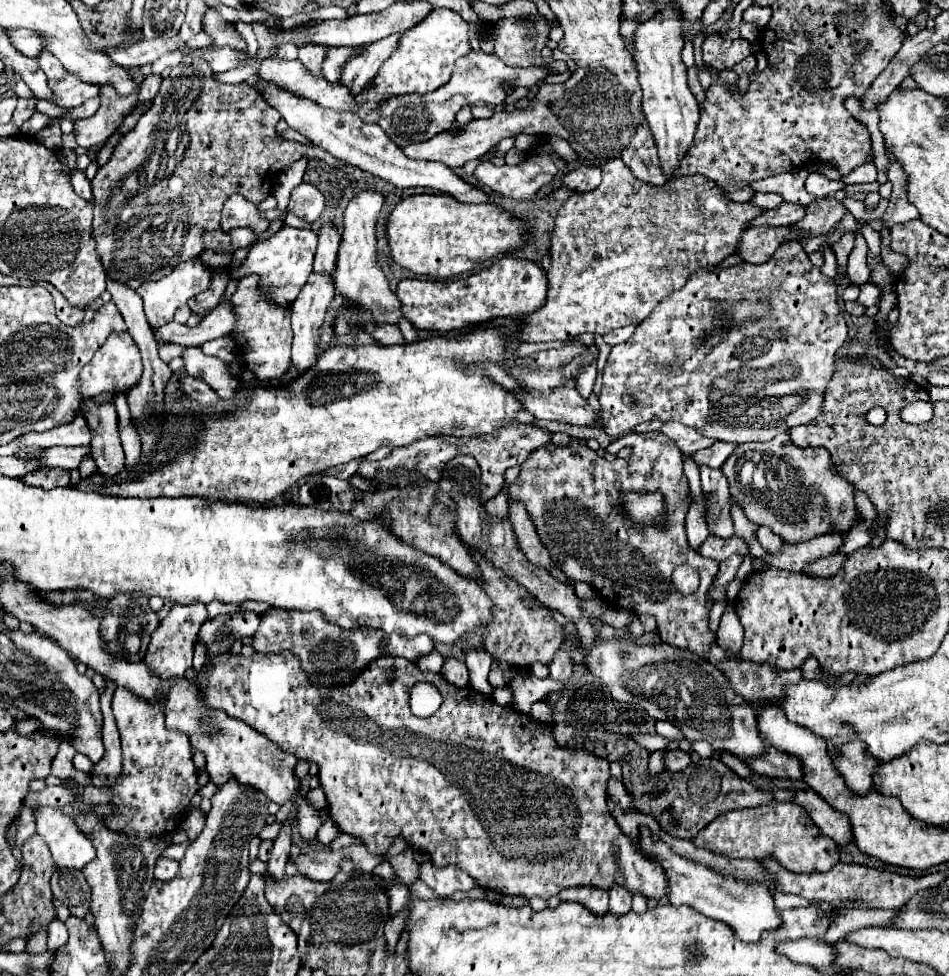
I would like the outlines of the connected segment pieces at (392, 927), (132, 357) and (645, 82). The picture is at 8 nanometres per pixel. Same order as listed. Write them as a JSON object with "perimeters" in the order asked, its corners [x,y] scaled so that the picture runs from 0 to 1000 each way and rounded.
{"perimeters":[[[[424,933],[421,940],[413,940],[407,948],[405,948],[405,960],[407,960],[407,970],[409,970],[409,981],[415,978],[415,972],[417,972],[417,966],[421,962],[421,954],[426,950],[426,944],[428,942],[428,935]]],[[[135,340],[119,341],[114,345],[112,351],[99,362],[97,370],[86,378],[84,382],[84,403],[86,407],[99,407],[101,403],[118,403],[118,401],[129,401],[145,392],[150,382],[150,370],[148,370],[148,360],[145,353]]],[[[704,7],[689,15],[689,19],[672,26],[668,40],[668,65],[674,75],[677,89],[677,114],[685,126],[687,138],[693,149],[698,175],[708,179],[729,149],[736,126],[736,103],[725,89],[723,67],[717,60],[721,48],[719,22],[712,17],[712,9]]]]}

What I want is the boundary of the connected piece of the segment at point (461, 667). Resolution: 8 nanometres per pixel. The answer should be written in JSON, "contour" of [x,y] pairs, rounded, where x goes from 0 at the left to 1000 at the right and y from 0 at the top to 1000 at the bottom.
{"contour":[[[472,673],[468,677],[468,683],[466,683],[466,692],[472,700],[476,700],[481,704],[489,705],[494,702],[493,685],[489,677],[485,675],[478,675],[478,673]]]}

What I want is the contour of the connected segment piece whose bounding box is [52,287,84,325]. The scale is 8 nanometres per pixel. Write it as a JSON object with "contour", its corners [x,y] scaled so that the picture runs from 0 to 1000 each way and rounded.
{"contour":[[[55,294],[55,302],[57,302],[57,308],[59,308],[59,325],[67,333],[82,333],[86,329],[86,325],[89,325],[89,319],[74,315],[70,304],[63,298],[59,298],[59,294]]]}

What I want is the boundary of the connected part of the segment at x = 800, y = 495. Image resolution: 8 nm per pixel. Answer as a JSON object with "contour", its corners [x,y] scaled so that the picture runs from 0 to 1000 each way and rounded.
{"contour":[[[822,444],[807,454],[776,456],[773,464],[763,472],[759,483],[767,491],[767,499],[773,515],[782,519],[786,530],[797,538],[811,540],[826,554],[841,556],[856,548],[870,548],[877,544],[889,546],[904,534],[904,524],[900,517],[900,499],[877,481],[872,462],[866,458],[843,460],[835,456],[830,444]]]}

